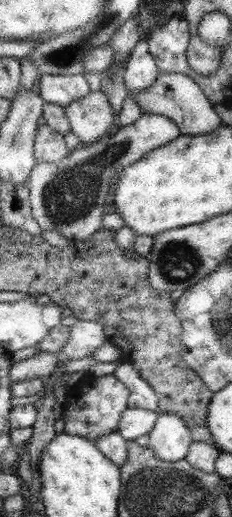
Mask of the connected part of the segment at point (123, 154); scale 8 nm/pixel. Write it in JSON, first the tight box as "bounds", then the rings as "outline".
{"bounds":[29,113,182,241],"outline":[[[144,113],[144,115],[126,127],[119,127],[109,135],[103,136],[96,143],[83,145],[58,161],[58,163],[37,163],[29,177],[31,187],[31,206],[33,216],[42,230],[56,231],[70,241],[88,240],[102,229],[104,207],[110,190],[116,187],[124,170],[133,163],[140,161],[147,153],[154,151],[182,135],[182,130],[176,122],[165,115]]]}

